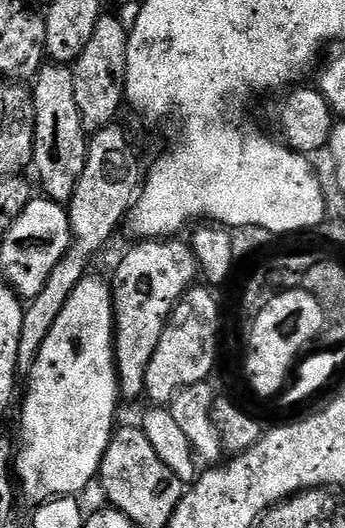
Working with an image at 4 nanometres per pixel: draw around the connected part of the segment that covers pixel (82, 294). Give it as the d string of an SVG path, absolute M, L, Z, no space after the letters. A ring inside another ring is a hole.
M87 275L82 278L82 282L68 295L68 303L64 303L64 311L56 319L52 331L48 331L48 339L44 339L44 347L40 347L40 355L28 375L30 386L26 389L26 402L22 405L22 445L16 449L16 477L20 482L20 493L33 503L52 501L56 497L73 497L81 494L81 489L86 489L90 485L90 480L99 476L102 468L102 460L106 454L106 449L110 445L110 439L116 432L114 416L118 413L118 401L120 402L120 390L118 387L118 368L114 362L114 294L111 286L106 285L98 277Z

